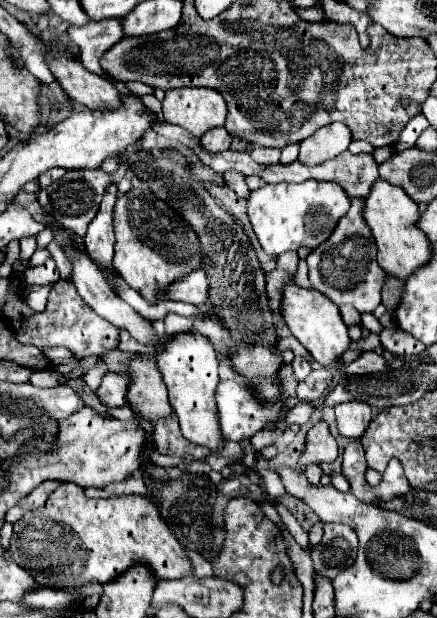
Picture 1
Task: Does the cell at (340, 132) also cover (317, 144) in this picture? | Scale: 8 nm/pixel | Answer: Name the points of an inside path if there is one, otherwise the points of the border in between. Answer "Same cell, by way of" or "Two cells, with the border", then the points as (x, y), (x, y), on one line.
Same cell, by way of (331, 142)

